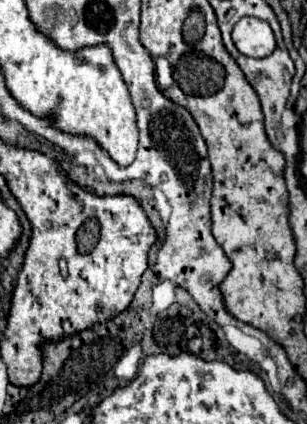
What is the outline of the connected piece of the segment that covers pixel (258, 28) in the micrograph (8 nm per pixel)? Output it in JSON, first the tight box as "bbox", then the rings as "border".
{"bbox":[232,18,276,58],"border":[[[242,18],[234,30],[232,30],[234,46],[240,50],[240,54],[250,58],[266,58],[276,48],[274,34],[270,26],[264,20],[258,18]]]}

